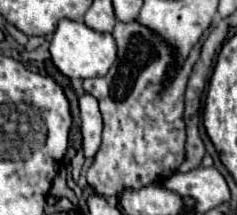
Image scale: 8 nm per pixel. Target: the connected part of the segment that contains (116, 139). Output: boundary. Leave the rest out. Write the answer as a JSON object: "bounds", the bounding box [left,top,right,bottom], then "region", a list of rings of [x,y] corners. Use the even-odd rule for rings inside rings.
{"bounds":[84,17,218,197],"region":[[[218,17],[212,21],[208,31],[202,35],[202,39],[196,43],[196,47],[190,51],[190,55],[186,57],[186,61],[180,67],[176,67],[176,49],[156,31],[144,27],[140,21],[130,21],[130,23],[118,21],[114,25],[112,35],[118,43],[116,63],[110,67],[110,71],[106,75],[84,81],[84,89],[98,99],[102,121],[104,121],[102,145],[100,145],[100,149],[98,149],[98,153],[96,153],[88,173],[86,173],[90,187],[94,187],[98,195],[118,197],[124,189],[138,191],[138,189],[146,187],[150,181],[150,175],[172,175],[178,171],[178,167],[184,161],[184,143],[186,143],[186,129],[184,129],[186,81],[192,73],[194,63],[200,57],[202,43],[214,31],[216,23],[218,23]],[[172,71],[176,73],[174,77],[170,77]]]}

